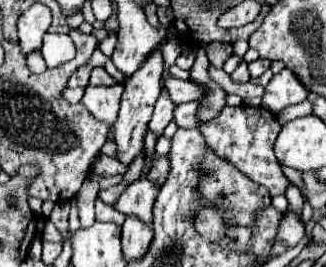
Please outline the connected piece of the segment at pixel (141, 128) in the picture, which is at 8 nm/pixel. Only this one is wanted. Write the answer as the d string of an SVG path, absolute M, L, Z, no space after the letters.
M155 48L153 56L149 56L149 60L143 64L143 68L139 68L139 72L135 72L135 76L125 84L125 92L121 96L121 108L119 108L119 116L115 120L115 144L117 144L117 160L125 166L129 166L137 154L141 154L143 148L143 140L147 134L147 124L151 120L153 114L153 106L161 94L161 74L163 74L163 56L161 50Z

